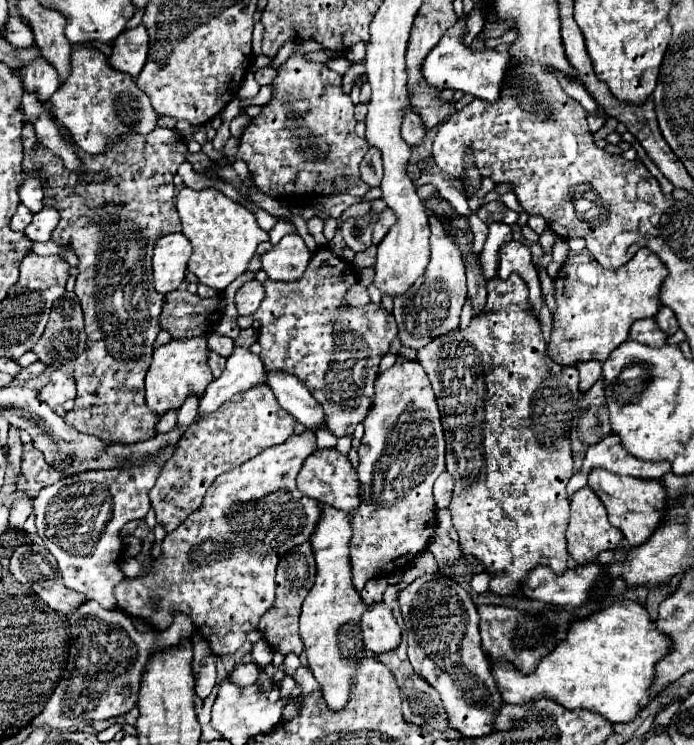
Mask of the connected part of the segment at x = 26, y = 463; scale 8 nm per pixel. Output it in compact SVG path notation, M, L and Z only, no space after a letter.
M34 448L22 456L22 474L18 480L18 490L34 498L46 484L54 484L64 476L64 472L54 470L46 464L44 456Z

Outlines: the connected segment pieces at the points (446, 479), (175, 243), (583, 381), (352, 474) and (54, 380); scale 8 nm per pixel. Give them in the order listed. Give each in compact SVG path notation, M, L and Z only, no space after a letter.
M442 472L440 478L434 484L434 500L436 500L436 508L448 508L450 498L454 488L455 480L448 472Z
M168 234L156 242L154 248L154 288L160 294L168 294L180 286L186 276L186 264L192 254L190 242L184 234Z
M580 362L576 368L580 372L580 392L586 392L600 378L602 362Z
M316 450L314 454L310 454L298 474L298 488L322 502L322 504L330 504L338 510L344 510L344 512L354 512L358 506L360 506L360 490L358 490L358 476L356 476L356 470L352 468L350 460L340 454L338 450Z
M54 370L51 374L50 382L40 390L40 398L50 406L64 404L66 400L76 398L76 382L72 376L68 376L64 370Z

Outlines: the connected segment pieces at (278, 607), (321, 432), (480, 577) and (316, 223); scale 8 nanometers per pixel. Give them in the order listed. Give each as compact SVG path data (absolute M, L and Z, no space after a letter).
M308 542L294 546L292 550L304 550L304 554L286 554L282 558L282 562L278 564L278 572L276 572L276 602L274 606L262 616L258 630L260 634L270 642L270 646L280 652L280 654L300 654L304 650L300 632L298 632L298 618L300 618L300 606L306 598L306 594L310 592L310 588L314 586L314 578L316 578L316 564L314 564L314 552L310 548Z
M318 428L314 432L314 436L316 436L316 446L318 448L336 448L336 438L334 438L334 434L330 434L330 430Z
M476 574L476 576L472 578L470 586L472 586L474 592L480 592L480 594L482 594L482 592L490 592L488 582L490 582L490 574Z
M312 218L312 220L308 220L308 228L310 228L310 234L314 236L314 240L318 242L318 246L324 246L328 240L324 238L324 234L322 234L322 230L324 230L324 222L320 220L320 218Z

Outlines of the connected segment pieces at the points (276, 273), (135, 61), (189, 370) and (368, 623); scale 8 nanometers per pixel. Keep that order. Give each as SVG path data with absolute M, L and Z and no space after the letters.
M298 234L284 236L270 252L262 256L262 270L272 280L298 280L310 262L310 250Z
M136 26L132 30L124 30L112 42L112 54L108 58L114 70L126 72L130 76L138 76L148 56L148 34L144 26Z
M206 338L172 340L166 346L154 350L150 370L146 374L146 406L162 418L168 410L180 410L188 396L202 396L206 386L214 380L208 368L208 346Z
M378 602L366 608L360 620L360 628L362 628L366 650L374 654L390 652L402 642L402 630L396 624L392 610L386 608L384 602Z

